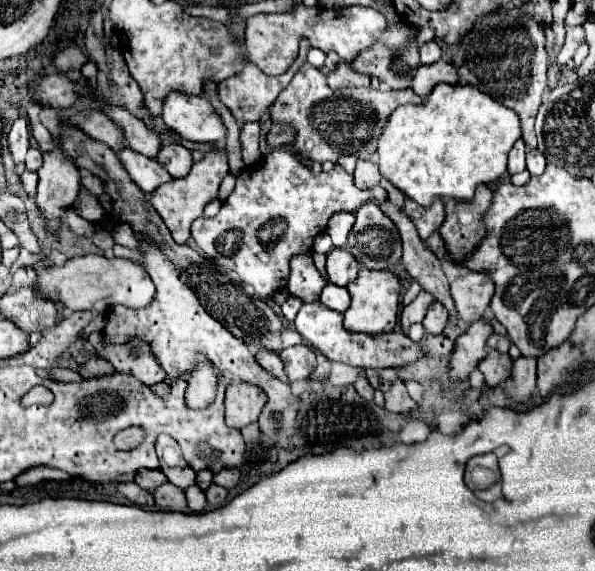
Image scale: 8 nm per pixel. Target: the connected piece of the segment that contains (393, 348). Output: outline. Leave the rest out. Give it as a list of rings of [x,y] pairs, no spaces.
[[[303,304],[293,324],[297,332],[307,338],[319,352],[323,352],[331,362],[343,362],[357,368],[397,368],[421,356],[421,348],[403,332],[385,332],[377,336],[365,332],[349,332],[343,326],[343,316],[321,304]]]

